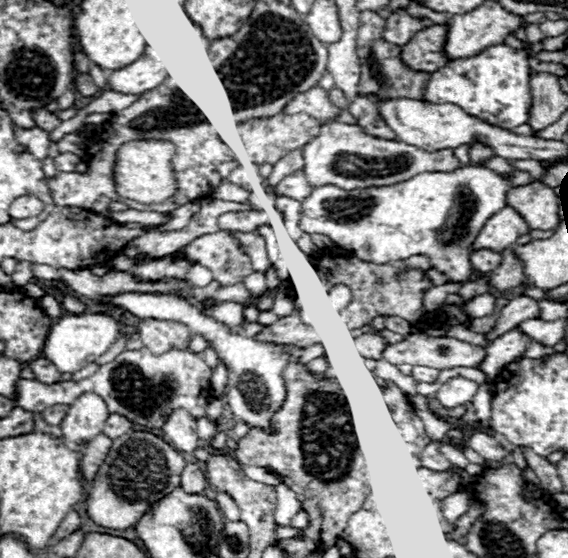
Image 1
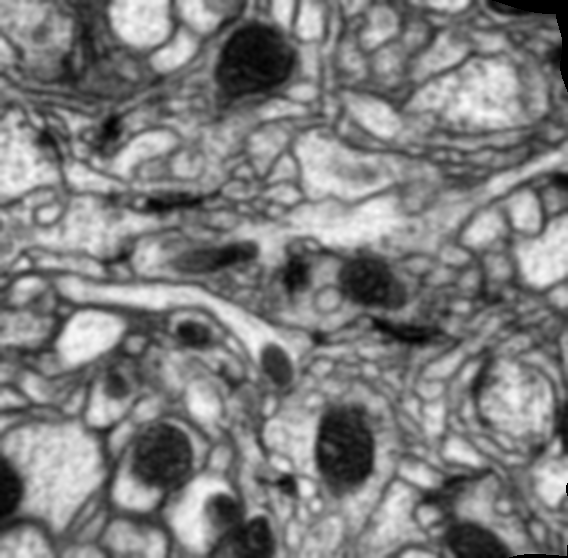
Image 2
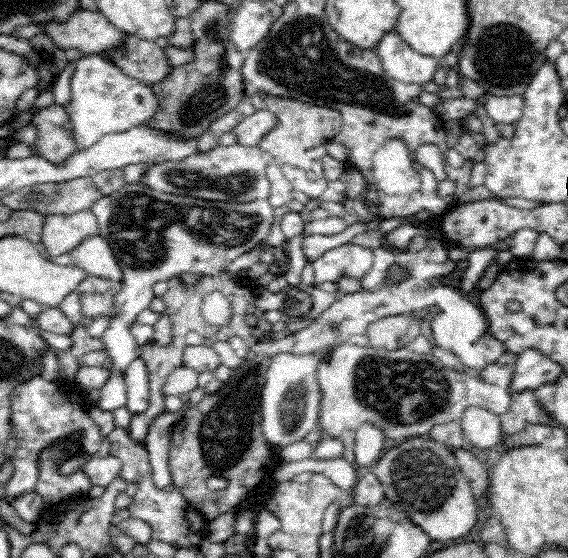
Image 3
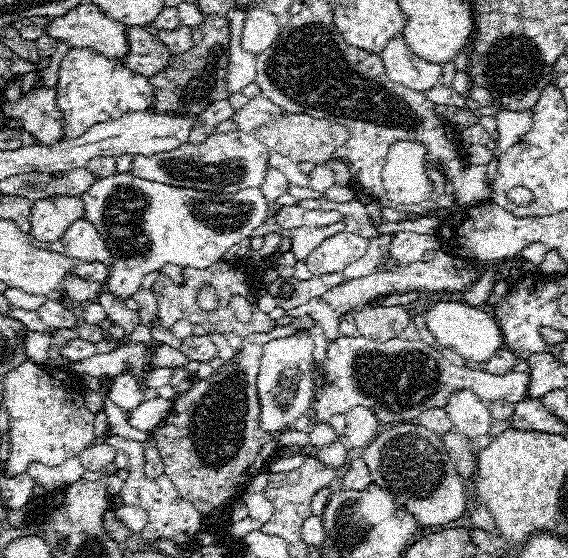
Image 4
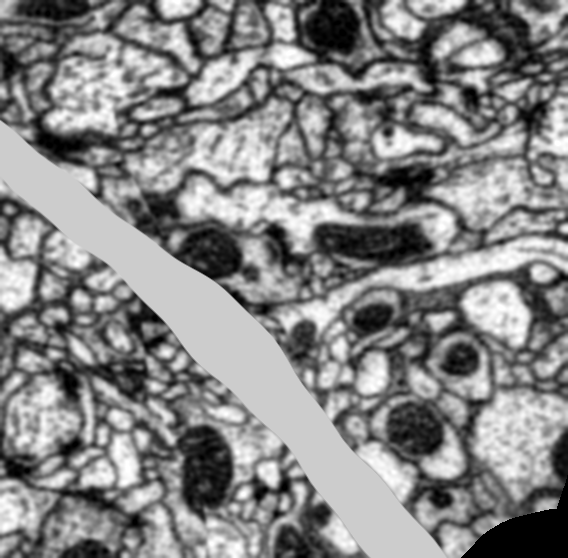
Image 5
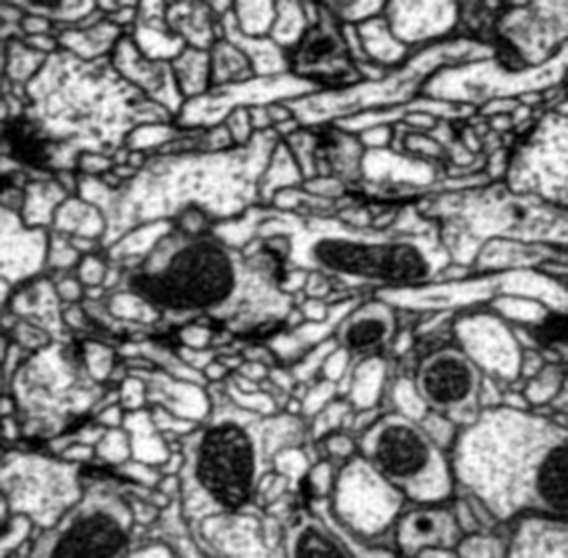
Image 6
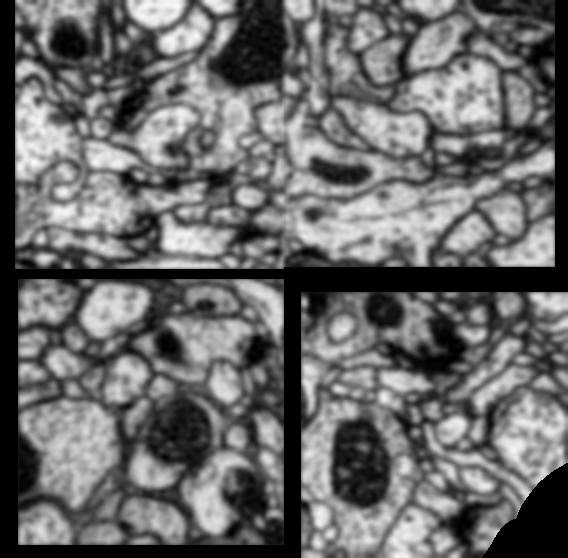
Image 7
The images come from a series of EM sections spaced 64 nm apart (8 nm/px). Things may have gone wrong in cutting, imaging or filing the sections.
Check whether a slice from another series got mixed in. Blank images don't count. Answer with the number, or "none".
none

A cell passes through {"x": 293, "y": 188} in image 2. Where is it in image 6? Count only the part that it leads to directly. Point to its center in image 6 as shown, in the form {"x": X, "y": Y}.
{"x": 289, "y": 199}

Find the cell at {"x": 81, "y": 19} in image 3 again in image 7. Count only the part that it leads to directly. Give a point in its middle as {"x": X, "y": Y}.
{"x": 431, "y": 49}

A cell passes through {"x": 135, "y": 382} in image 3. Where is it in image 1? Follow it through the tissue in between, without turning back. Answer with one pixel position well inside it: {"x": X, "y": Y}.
{"x": 454, "y": 393}

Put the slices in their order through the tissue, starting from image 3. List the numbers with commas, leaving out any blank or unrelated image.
3, 4, 1, 7, 2, 5, 6

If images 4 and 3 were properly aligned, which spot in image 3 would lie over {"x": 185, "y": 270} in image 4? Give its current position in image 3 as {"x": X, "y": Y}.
{"x": 194, "y": 281}

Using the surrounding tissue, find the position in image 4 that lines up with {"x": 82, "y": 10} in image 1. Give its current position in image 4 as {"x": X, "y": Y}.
{"x": 462, "y": 0}

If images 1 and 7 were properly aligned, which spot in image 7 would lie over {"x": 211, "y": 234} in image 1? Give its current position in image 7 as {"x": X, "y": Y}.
{"x": 231, "y": 209}

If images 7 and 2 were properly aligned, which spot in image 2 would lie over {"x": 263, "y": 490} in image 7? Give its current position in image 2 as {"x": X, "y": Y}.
{"x": 243, "y": 516}

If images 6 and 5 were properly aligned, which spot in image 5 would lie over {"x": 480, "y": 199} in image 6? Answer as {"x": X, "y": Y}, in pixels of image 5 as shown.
{"x": 501, "y": 165}

